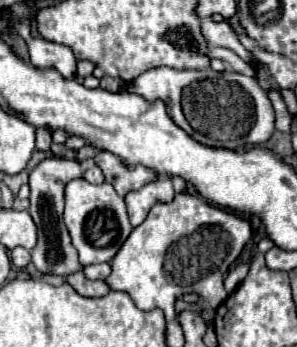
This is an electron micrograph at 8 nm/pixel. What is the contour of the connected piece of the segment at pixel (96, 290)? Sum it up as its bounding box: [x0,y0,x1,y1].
[66,270,110,298]

